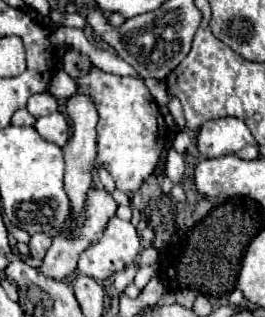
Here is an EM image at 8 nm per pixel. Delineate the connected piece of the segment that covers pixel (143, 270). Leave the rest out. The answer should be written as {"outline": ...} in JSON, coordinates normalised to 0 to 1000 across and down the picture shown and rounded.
{"outline":[[[581,830],[581,836],[536,836],[536,842],[521,849],[521,861],[513,861],[513,880],[506,880],[513,905],[536,912],[536,905],[551,899],[551,886],[558,886],[574,868],[589,868],[589,861],[596,861],[596,836],[589,836],[589,830]]]}

